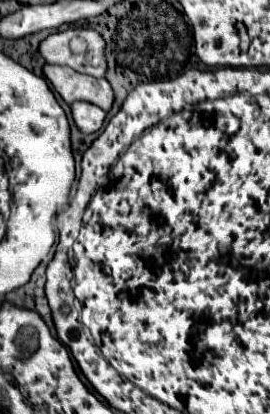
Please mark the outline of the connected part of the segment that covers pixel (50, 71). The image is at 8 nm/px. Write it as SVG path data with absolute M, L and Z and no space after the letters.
M54 64L42 66L42 72L66 104L84 100L84 102L96 104L104 112L108 112L114 102L112 88L108 86L108 82L104 78L92 78L92 76L80 74L68 66L54 66Z

